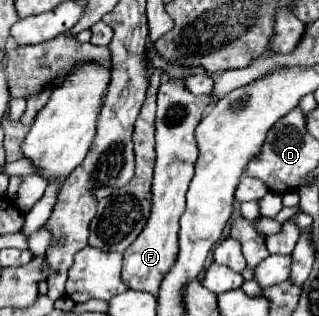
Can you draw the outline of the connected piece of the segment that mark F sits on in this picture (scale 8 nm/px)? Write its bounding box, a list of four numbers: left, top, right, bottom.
[123,75,209,297]

